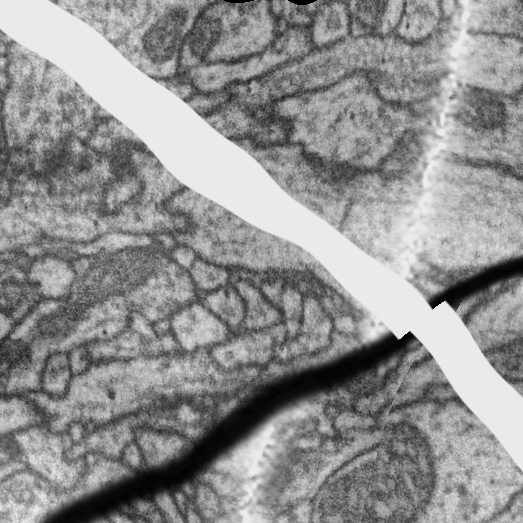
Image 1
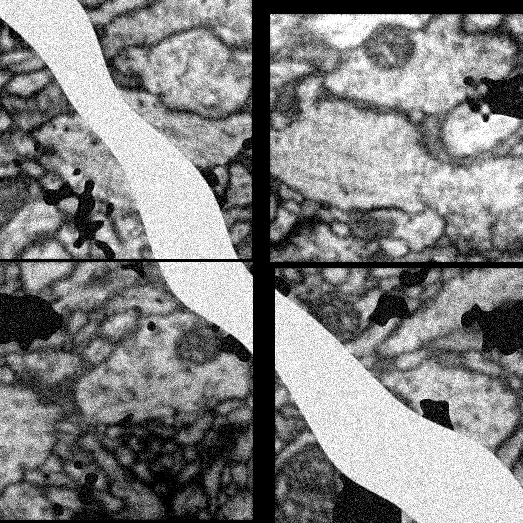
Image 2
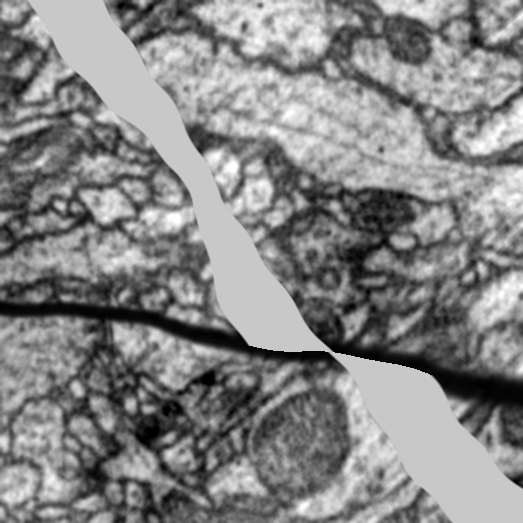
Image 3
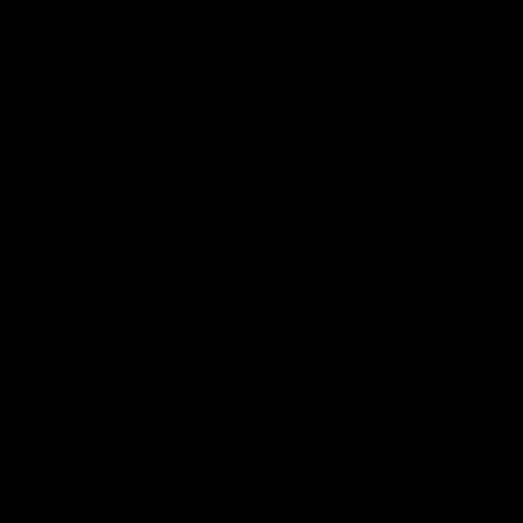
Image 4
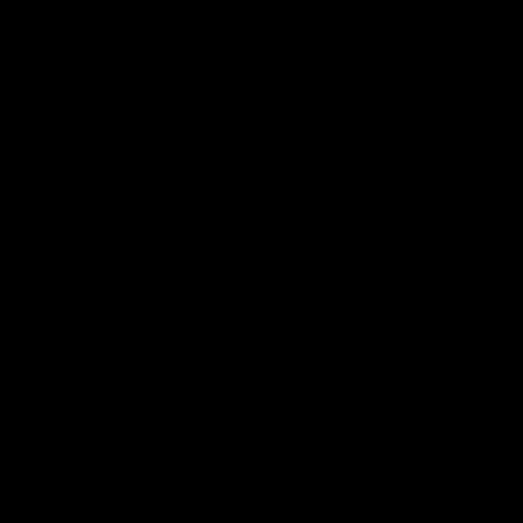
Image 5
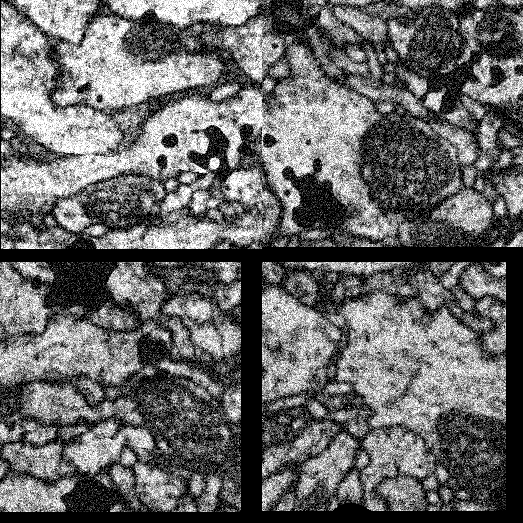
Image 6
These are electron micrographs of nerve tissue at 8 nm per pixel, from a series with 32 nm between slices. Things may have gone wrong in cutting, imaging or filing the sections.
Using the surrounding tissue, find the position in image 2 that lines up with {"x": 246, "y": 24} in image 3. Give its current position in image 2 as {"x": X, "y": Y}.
{"x": 160, "y": 82}

